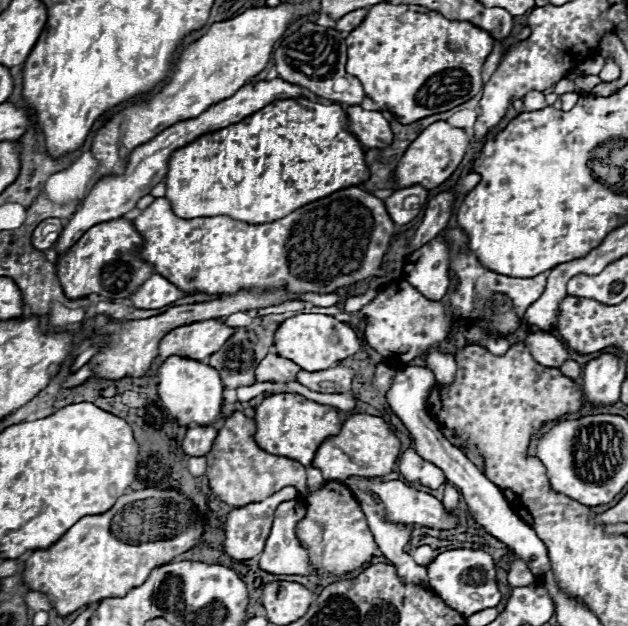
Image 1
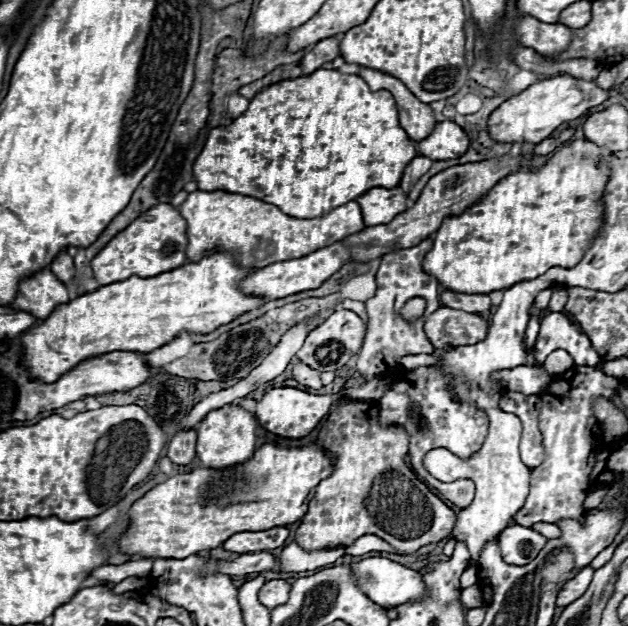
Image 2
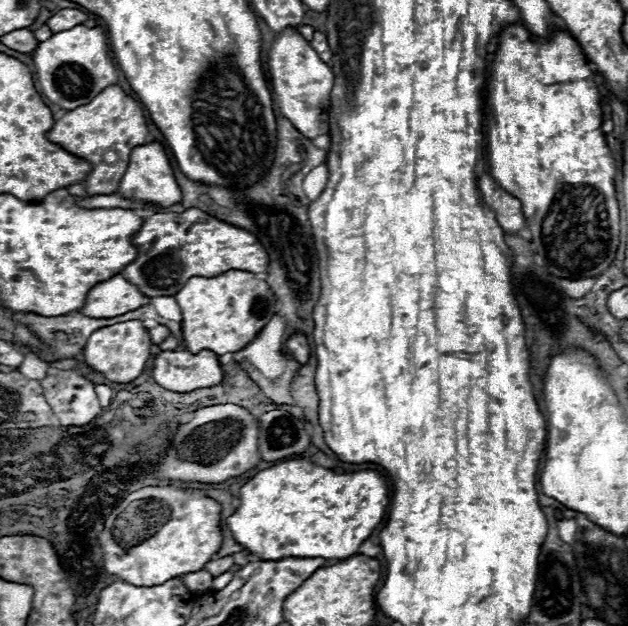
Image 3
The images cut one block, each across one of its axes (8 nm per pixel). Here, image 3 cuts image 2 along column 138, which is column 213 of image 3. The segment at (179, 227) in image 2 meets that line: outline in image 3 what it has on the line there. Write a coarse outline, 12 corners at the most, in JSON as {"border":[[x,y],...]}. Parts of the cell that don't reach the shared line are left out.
{"border":[[198,208],[158,212],[122,270],[144,294],[268,274],[256,234]]}

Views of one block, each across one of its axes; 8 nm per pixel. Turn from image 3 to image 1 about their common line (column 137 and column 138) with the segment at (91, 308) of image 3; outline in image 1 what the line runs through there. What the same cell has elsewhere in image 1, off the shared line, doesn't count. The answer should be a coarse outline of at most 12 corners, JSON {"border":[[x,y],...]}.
{"border":[[152,274],[132,296],[132,306],[154,310],[184,298],[160,274]]}

